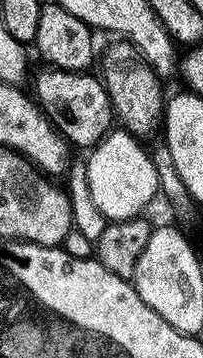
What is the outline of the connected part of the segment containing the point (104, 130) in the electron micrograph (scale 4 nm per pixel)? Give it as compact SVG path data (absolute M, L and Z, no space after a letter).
M52 67L41 68L45 69L38 71L32 92L37 104L41 106L42 113L52 121L70 146L77 148L78 145L79 148L85 149L84 151L92 150L115 125L111 99L102 78L97 75L92 77L92 72L89 71L76 73Z

